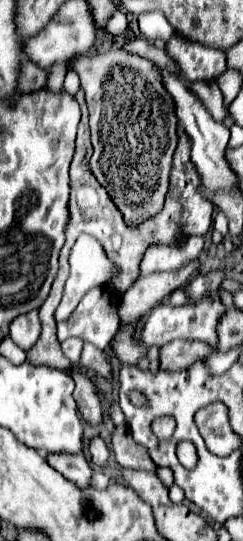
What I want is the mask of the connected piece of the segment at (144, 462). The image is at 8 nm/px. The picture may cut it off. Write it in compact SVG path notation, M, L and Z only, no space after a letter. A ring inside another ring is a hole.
M125 424L113 430L113 450L115 450L115 458L121 468L151 470L151 472L157 470L157 466L149 460L149 454L145 452L145 448L133 442Z

